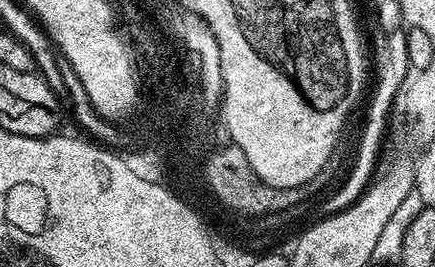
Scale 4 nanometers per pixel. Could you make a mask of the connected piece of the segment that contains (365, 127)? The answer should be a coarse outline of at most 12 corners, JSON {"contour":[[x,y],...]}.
{"contour":[[404,31],[387,35],[383,84],[373,84],[359,153],[331,208],[354,204],[372,183],[387,115],[411,74]]}

